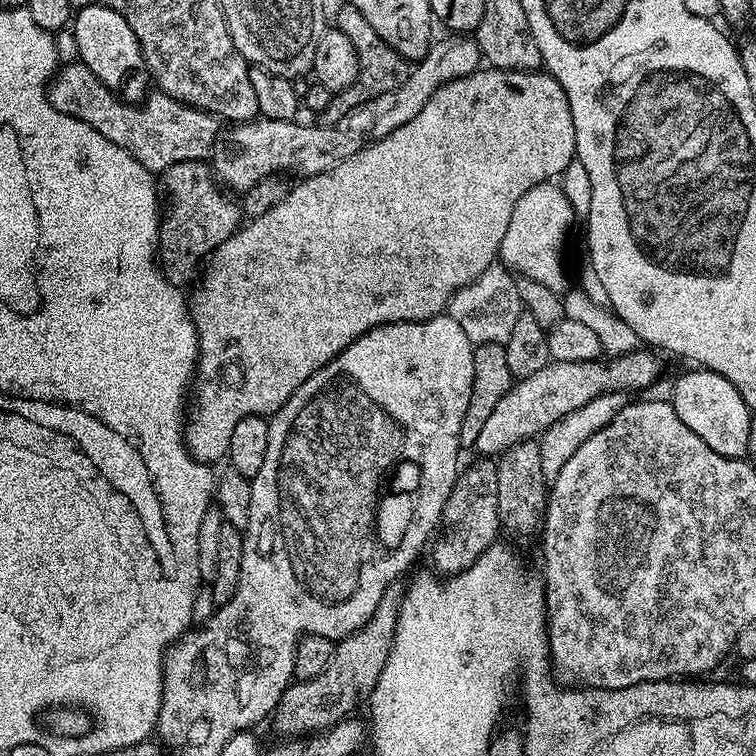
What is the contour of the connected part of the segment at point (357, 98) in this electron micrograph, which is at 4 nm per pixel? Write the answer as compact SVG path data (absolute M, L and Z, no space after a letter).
M344 2L337 10L334 26L342 34L346 34L346 38L350 38L358 54L358 78L350 86L346 86L346 90L333 95L326 113L329 124L338 122L338 118L342 118L350 110L360 108L362 102L370 102L370 98L378 98L378 94L386 94L386 90L402 86L410 71L410 62L406 57L395 52L386 42L382 42L382 38L378 38L377 32L374 31L374 26L370 26L370 22L362 18L362 10L358 10L352 3Z

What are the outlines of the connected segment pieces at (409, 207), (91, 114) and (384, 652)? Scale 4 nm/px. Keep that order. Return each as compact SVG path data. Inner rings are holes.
M488 66L446 82L446 86L434 90L430 102L426 102L426 106L422 106L422 110L418 110L418 114L414 114L406 126L398 126L394 134L386 134L386 138L358 150L358 154L350 154L346 162L338 162L338 166L322 174L305 176L296 185L292 184L276 206L271 206L262 217L249 219L236 229L233 236L226 238L222 246L212 251L202 272L204 285L190 296L190 311L198 334L200 359L196 362L194 377L196 405L193 408L191 405L184 425L184 444L188 454L198 463L209 466L215 465L215 460L223 461L228 455L230 434L234 434L234 426L238 426L242 418L271 417L288 401L290 394L294 394L294 390L298 390L298 386L310 378L310 374L322 370L322 366L329 364L359 336L383 324L405 324L411 320L429 320L441 315L454 293L477 280L487 268L497 263L500 243L506 236L518 200L532 187L560 178L574 159L574 118L570 114L566 90L562 90L560 83L547 70L507 72Z
M79 62L68 64L65 68L63 65L48 81L46 95L54 110L94 126L94 130L98 130L98 134L102 134L102 138L114 142L114 146L122 146L122 150L126 150L147 172L153 174L162 174L178 162L204 160L211 153L222 132L222 124L217 117L203 112L201 108L192 108L188 104L183 104L181 100L170 98L159 90L149 91L148 95L139 102L121 100L101 80L94 78L94 74L87 66Z
M403 579L386 586L386 594L382 594L378 610L374 610L374 614L357 632L350 633L337 643L330 666L326 666L318 678L296 680L289 684L270 717L270 724L281 732L281 737L307 738L324 732L327 728L333 728L338 721L349 719L355 713L352 711L367 701L378 682L378 674L382 674L382 666L386 666L386 658L390 658L390 646L394 642L405 587Z

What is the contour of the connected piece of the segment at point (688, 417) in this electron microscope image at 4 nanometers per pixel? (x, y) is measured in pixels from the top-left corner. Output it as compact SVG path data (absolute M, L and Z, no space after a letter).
M707 370L692 371L696 372L676 376L674 380L671 404L678 418L682 418L682 422L686 422L686 426L690 426L690 430L694 430L694 434L698 434L698 438L702 438L702 442L710 446L710 450L731 460L747 457L750 422L754 418L754 413L746 406L742 394L725 376Z

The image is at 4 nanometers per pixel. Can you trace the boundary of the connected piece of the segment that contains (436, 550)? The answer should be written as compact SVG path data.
M480 458L477 461L477 464L470 465L465 472L463 469L457 475L456 484L450 490L450 498L446 498L446 506L442 517L442 531L439 533L439 536L441 535L440 541L438 541L438 536L435 543L431 545L431 548L433 547L432 564L437 568L435 571L444 578L457 576L462 570L474 566L474 562L478 562L480 555L492 544L497 543L499 536L496 535L501 535L502 532L500 515L498 514L498 470L496 464L488 458Z

